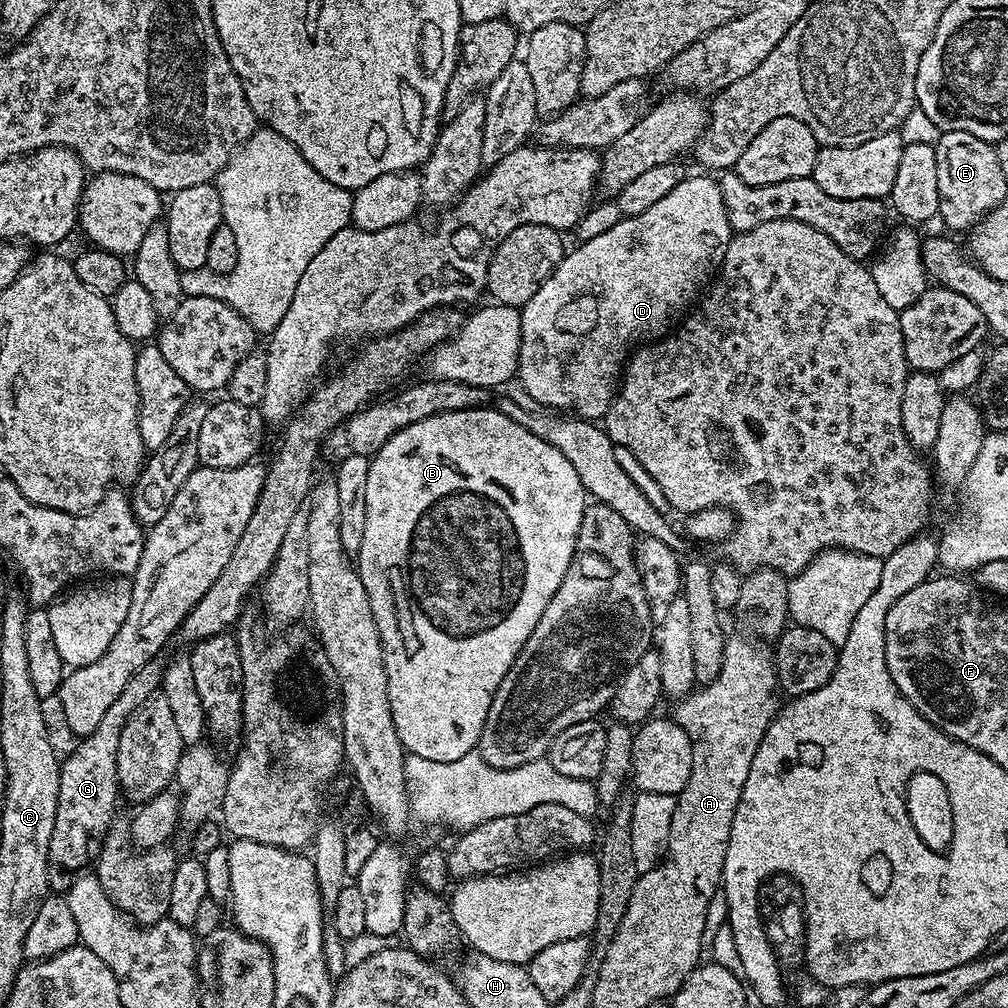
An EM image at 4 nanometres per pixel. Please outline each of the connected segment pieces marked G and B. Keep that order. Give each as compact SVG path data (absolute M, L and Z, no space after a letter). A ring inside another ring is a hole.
M153 662L142 666L126 682L126 690L114 698L110 705L110 710L106 710L102 722L98 722L98 730L94 730L91 736L85 736L79 741L77 748L60 766L60 789L58 790L58 810L54 814L54 834L50 834L50 854L48 863L53 869L65 868L71 874L79 873L81 870L93 863L96 857L100 855L104 840L108 837L108 831L111 830L116 816L116 799L121 799L120 779L116 763L118 762L118 742L126 722L132 715L144 705L147 700L151 700L157 695L158 689L162 684L162 668L159 663Z
M496 406L454 410L434 418L422 418L422 422L414 422L414 426L398 430L394 438L374 453L368 465L366 534L362 534L358 571L362 586L366 586L366 596L370 598L370 610L374 610L374 622L382 642L394 730L398 730L405 753L430 762L458 762L458 758L479 745L480 731L486 722L490 702L494 702L494 694L498 686L502 686L502 678L506 678L514 658L518 658L522 646L526 646L526 638L530 638L534 626L538 626L538 618L542 618L546 602L550 602L550 598L554 598L554 590L562 586L562 578L576 554L586 493L574 466L566 462L566 454L562 454L562 450L550 446L550 442L542 442L538 434L530 434L526 426L518 426L514 418L502 414Z

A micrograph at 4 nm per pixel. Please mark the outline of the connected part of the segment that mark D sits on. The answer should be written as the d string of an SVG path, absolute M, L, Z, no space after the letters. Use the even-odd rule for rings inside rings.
M685 175L684 180L678 182L678 186L674 186L674 190L670 190L670 194L666 194L666 198L661 198L657 204L650 206L650 210L642 210L642 214L637 216L617 219L617 224L610 225L605 232L597 231L588 241L577 243L576 249L573 252L571 249L565 255L561 263L541 282L537 293L519 309L521 314L521 352L518 379L540 406L548 410L559 410L564 414L575 414L589 422L596 422L605 417L613 397L617 393L622 369L633 349L645 342L661 340L672 332L677 321L685 315L684 307L688 303L691 305L705 291L709 281L720 271L720 264L726 254L726 246L732 241L734 233L728 221L726 206L722 202L722 190L719 183L713 177L712 180L708 177L711 175L700 175L704 176Z

